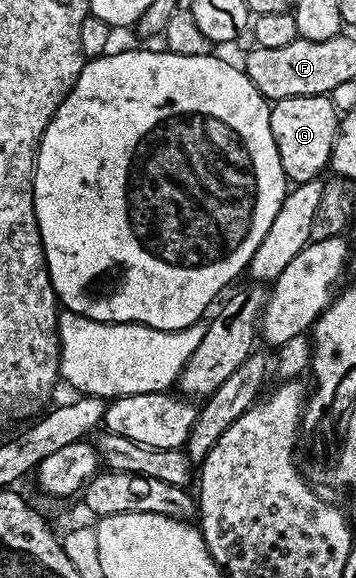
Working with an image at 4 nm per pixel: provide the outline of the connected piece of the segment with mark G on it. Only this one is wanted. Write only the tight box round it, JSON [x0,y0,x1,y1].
[269,95,339,184]

